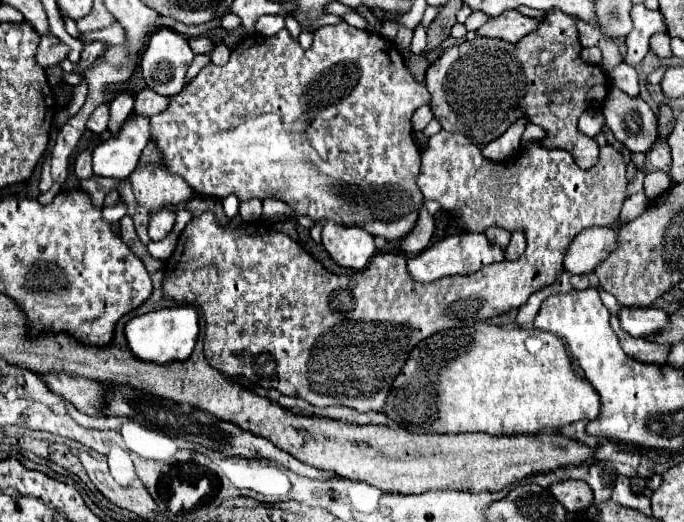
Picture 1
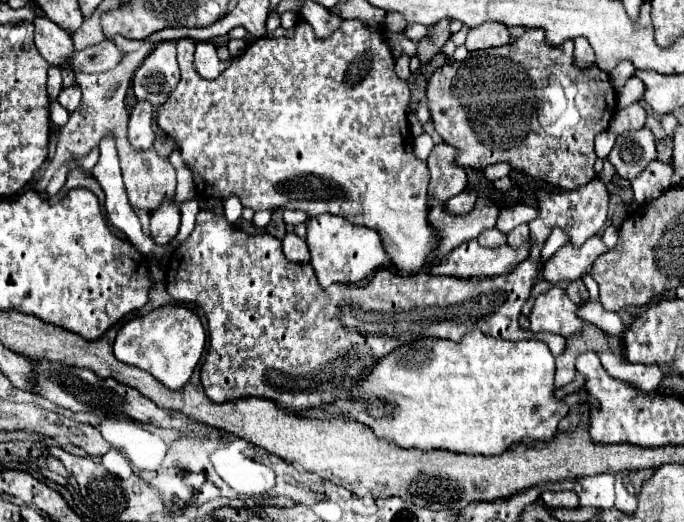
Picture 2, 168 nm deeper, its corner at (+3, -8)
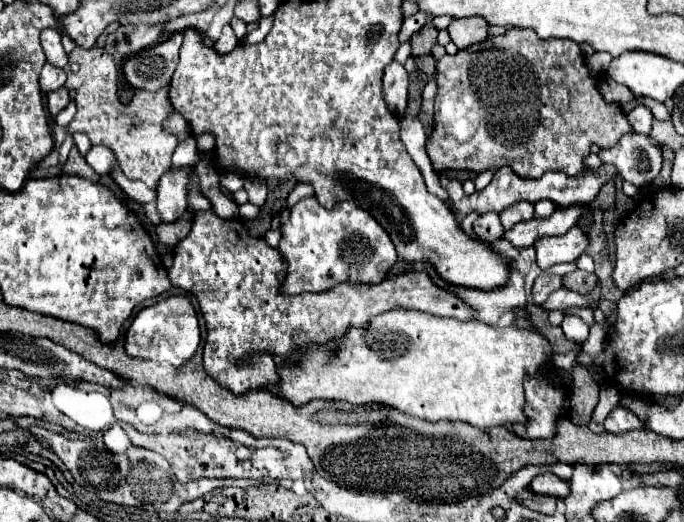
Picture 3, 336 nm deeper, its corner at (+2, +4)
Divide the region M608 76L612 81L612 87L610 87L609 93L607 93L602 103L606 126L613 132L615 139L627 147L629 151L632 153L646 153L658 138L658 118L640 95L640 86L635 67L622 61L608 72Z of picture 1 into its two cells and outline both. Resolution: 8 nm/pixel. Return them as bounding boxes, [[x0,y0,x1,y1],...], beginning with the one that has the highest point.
[[608,61,640,97],[602,87,658,153]]

